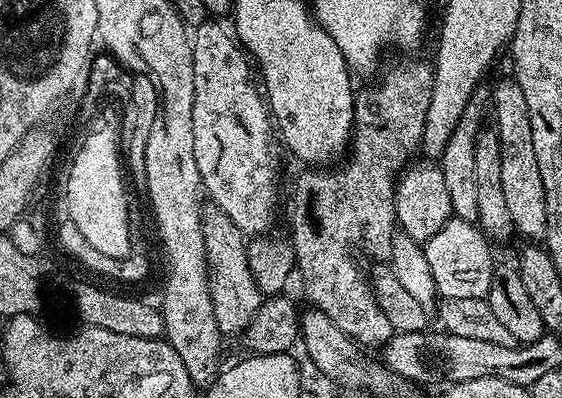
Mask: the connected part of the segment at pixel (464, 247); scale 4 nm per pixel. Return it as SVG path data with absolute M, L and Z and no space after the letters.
M452 218L423 248L433 273L436 292L442 298L457 297L484 298L489 293L489 281L493 277L496 260L491 259L491 247L486 235L474 223L466 223L464 219Z

